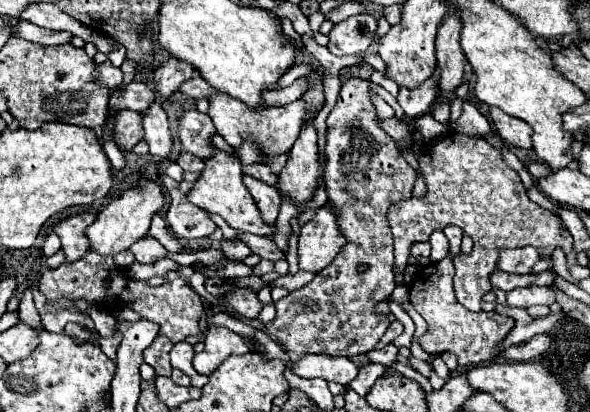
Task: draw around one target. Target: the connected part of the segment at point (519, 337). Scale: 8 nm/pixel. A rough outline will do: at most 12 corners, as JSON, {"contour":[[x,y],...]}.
{"contour":[[498,305],[496,311],[514,317],[510,335],[500,345],[522,343],[538,333],[548,333],[566,311],[530,317],[526,309]]}

